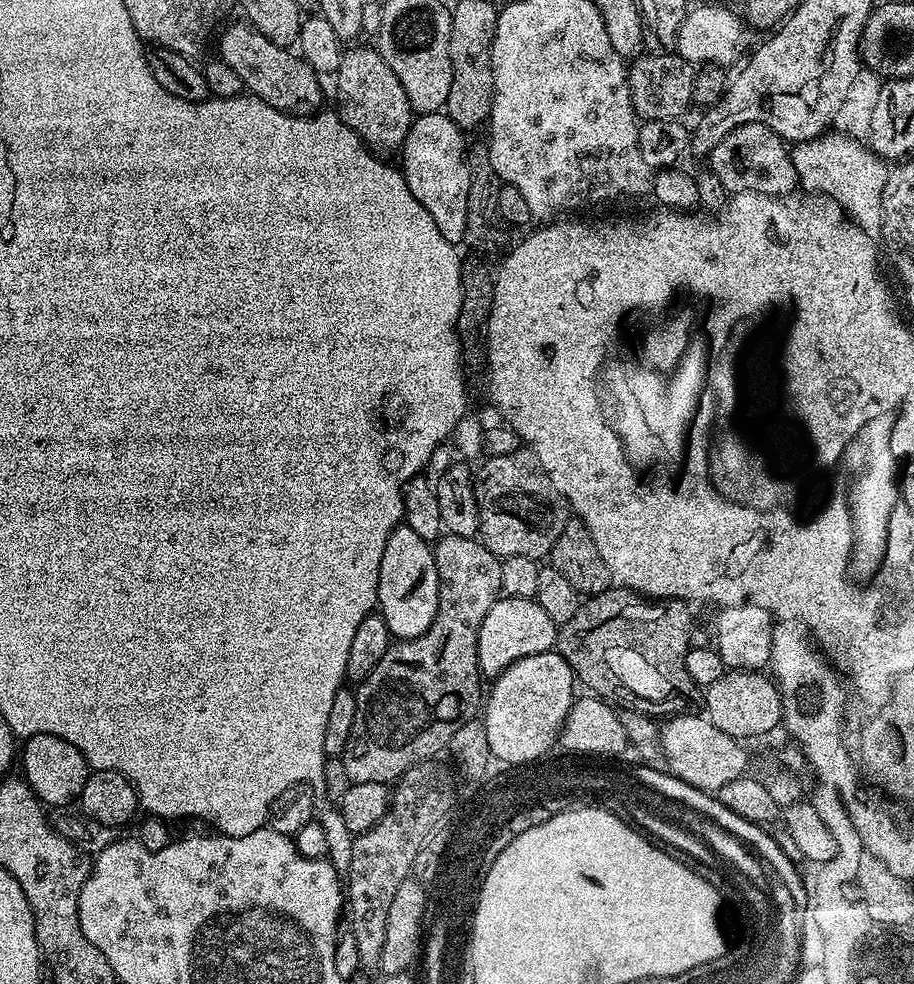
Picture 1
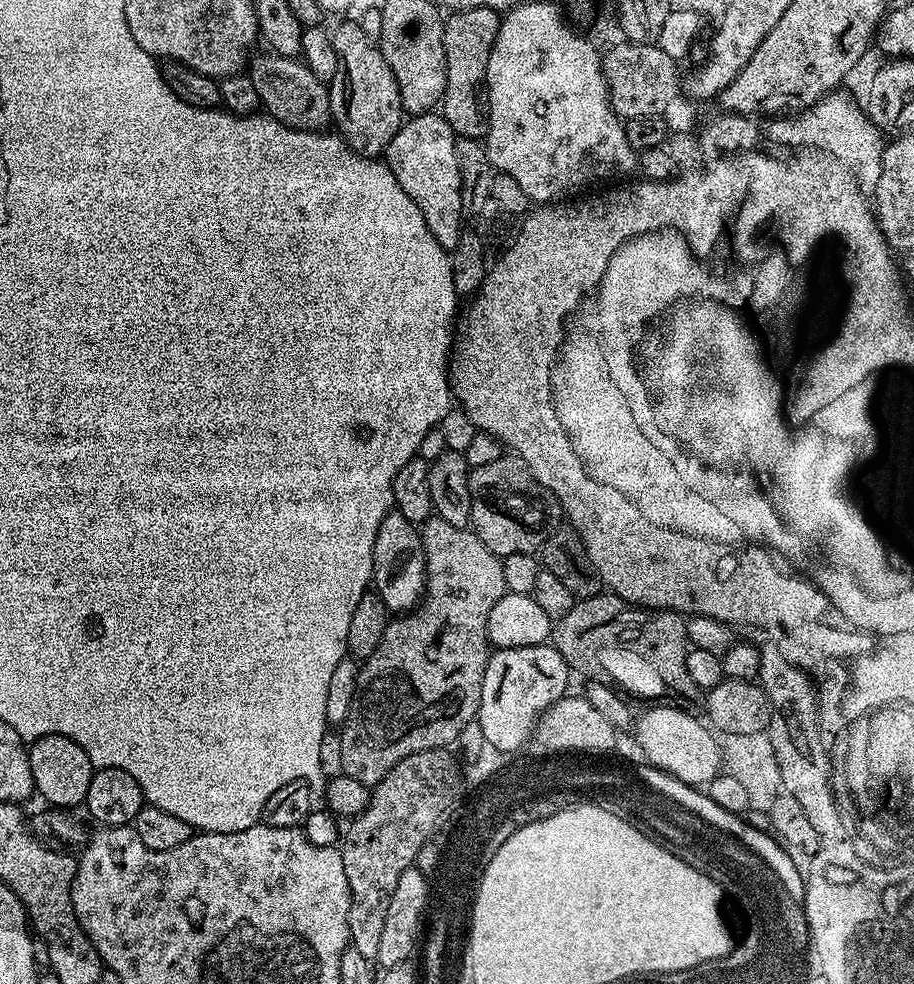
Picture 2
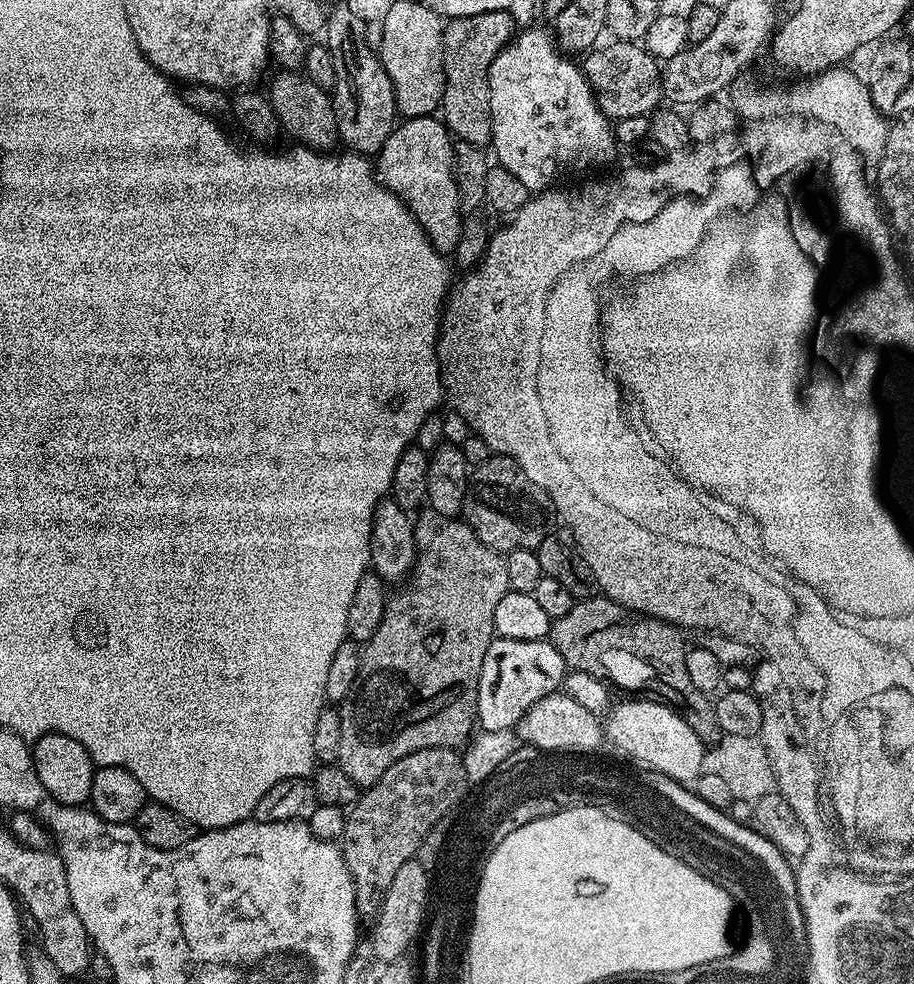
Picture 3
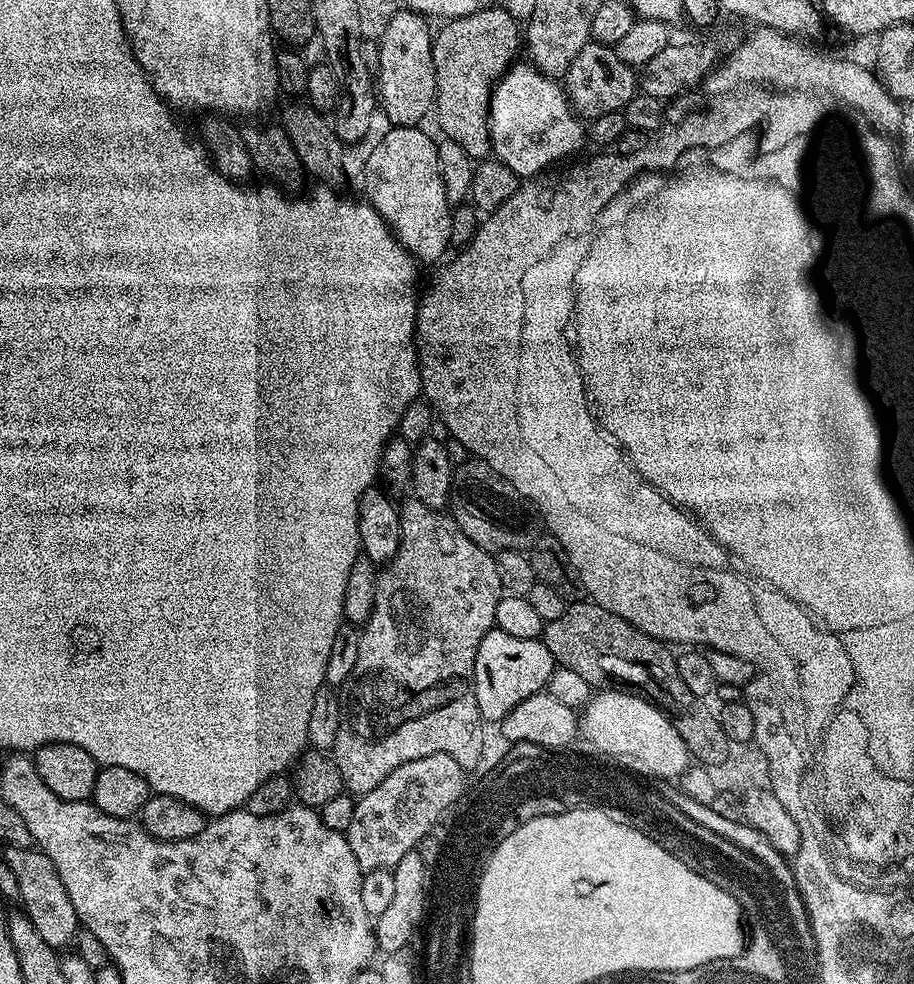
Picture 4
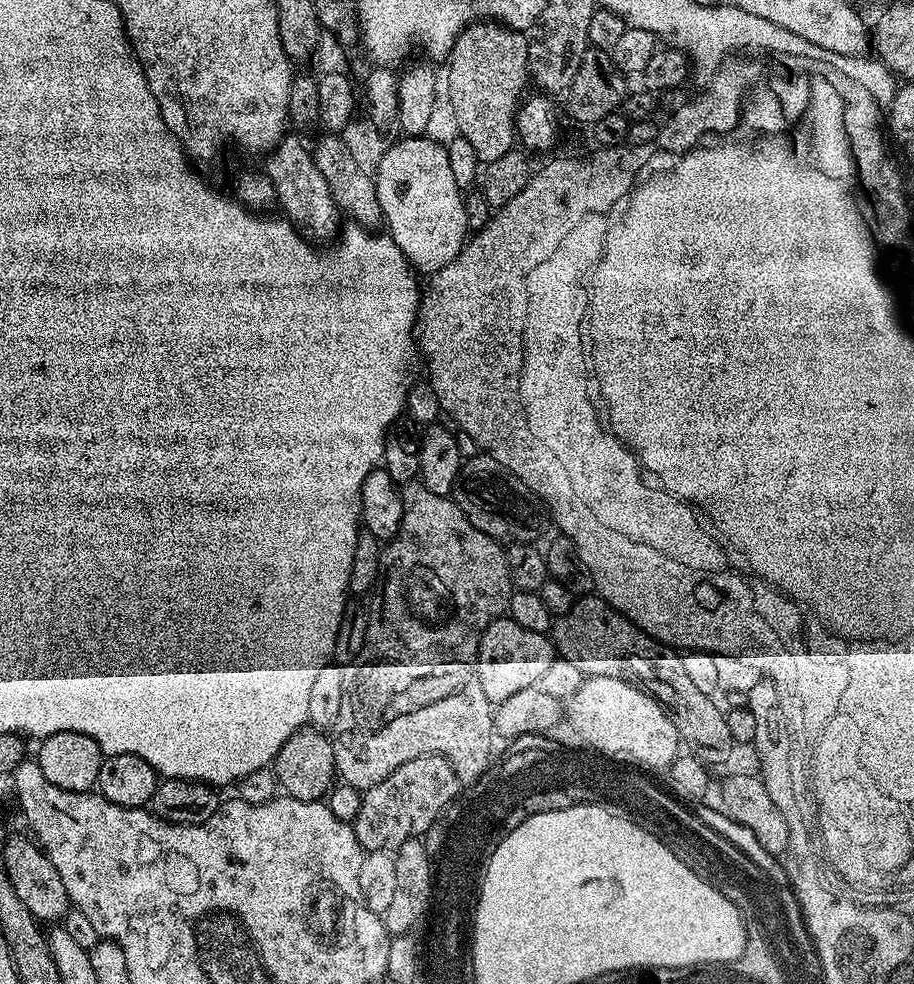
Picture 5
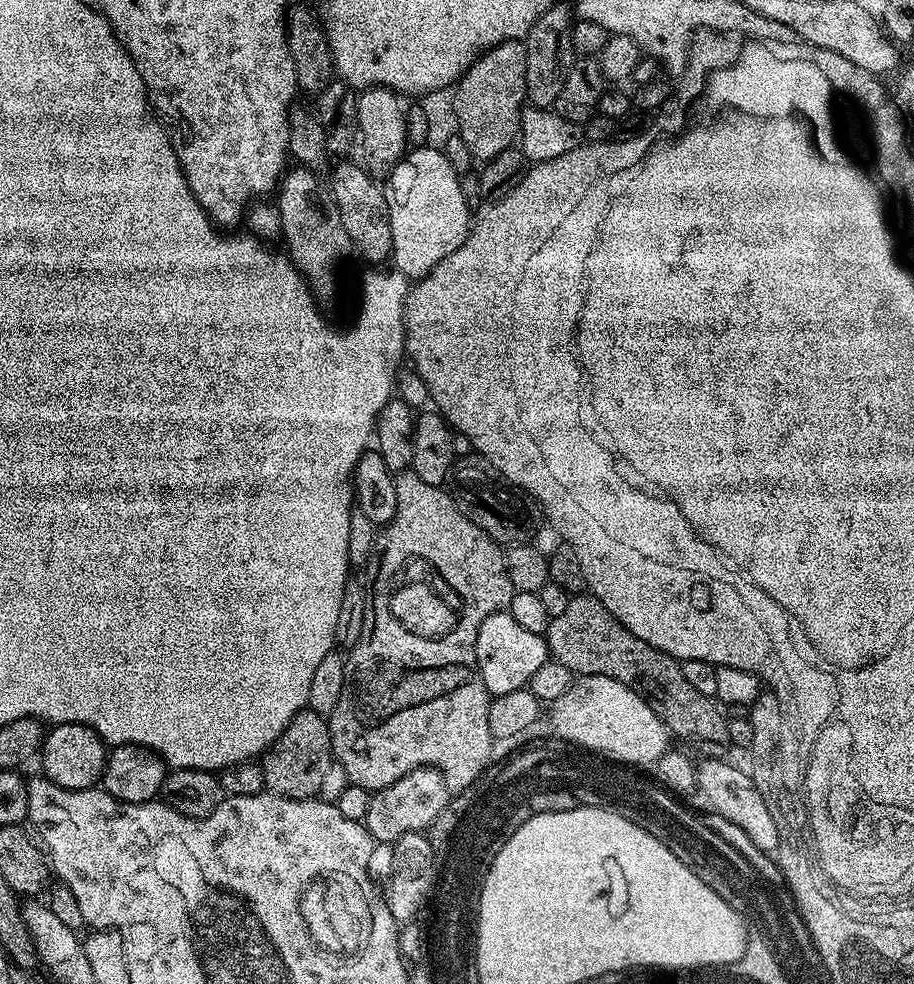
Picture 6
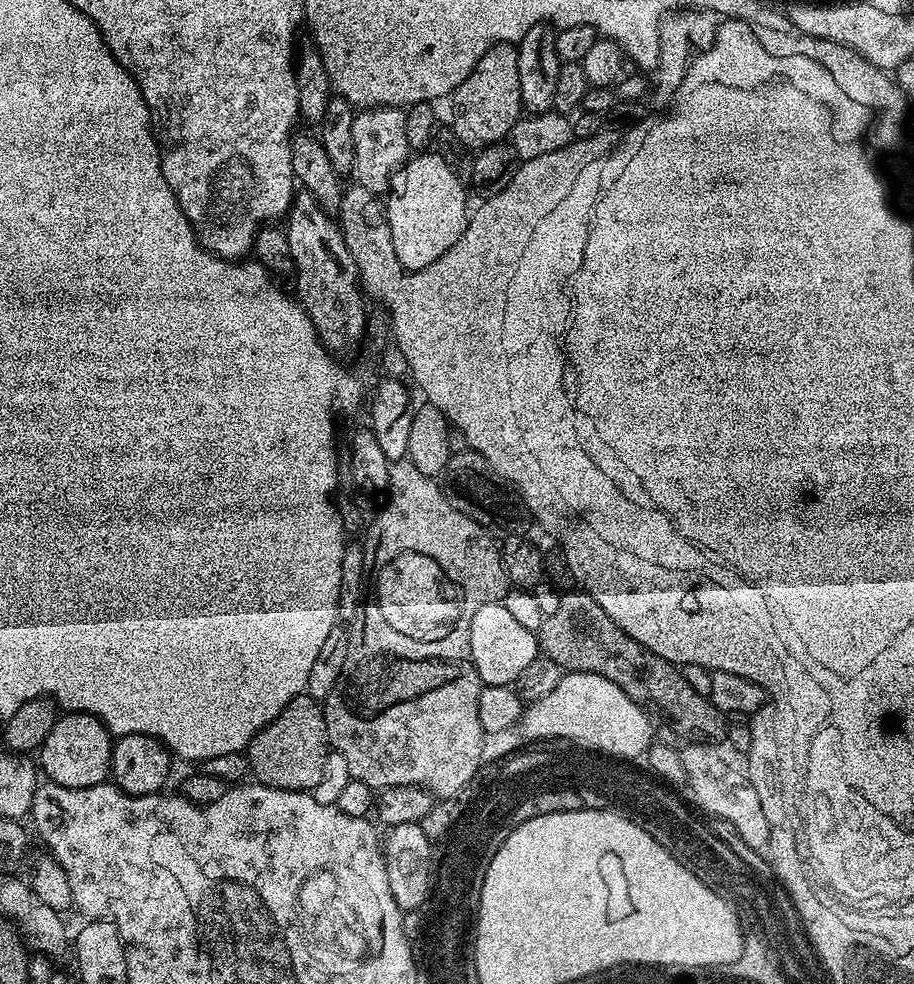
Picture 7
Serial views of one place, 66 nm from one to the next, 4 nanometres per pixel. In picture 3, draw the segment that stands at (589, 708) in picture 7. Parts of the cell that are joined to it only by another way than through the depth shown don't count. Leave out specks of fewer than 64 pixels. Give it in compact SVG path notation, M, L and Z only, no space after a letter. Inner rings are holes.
M628 698L632 700L624 700L621 704L613 703L606 713L604 728L612 732L612 736L616 737L618 744L623 744L629 752L635 753L635 757L646 761L646 768L652 772L661 772L670 778L681 782L695 781L696 777L705 771L704 756L706 753L706 744L701 740L699 731L691 728L684 719L680 717L680 713L675 708L661 702L656 698Z

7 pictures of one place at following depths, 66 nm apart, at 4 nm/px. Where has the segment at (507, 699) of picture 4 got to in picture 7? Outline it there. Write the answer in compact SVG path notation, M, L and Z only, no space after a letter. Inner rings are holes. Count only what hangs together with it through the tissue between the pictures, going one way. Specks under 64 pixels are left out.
M502 602L482 606L470 622L470 654L480 675L481 685L515 685L516 680L541 655L537 633L526 630L510 615Z

